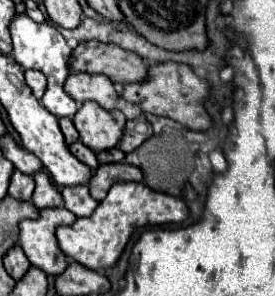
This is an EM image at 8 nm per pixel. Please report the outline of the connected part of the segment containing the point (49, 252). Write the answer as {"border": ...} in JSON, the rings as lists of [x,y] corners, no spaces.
{"border":[[[65,207],[43,209],[39,219],[21,221],[19,245],[25,251],[31,265],[39,267],[47,275],[59,275],[63,267],[67,267],[69,257],[63,255],[63,251],[59,251],[55,229],[61,225],[73,225],[75,221],[77,217]]]}

